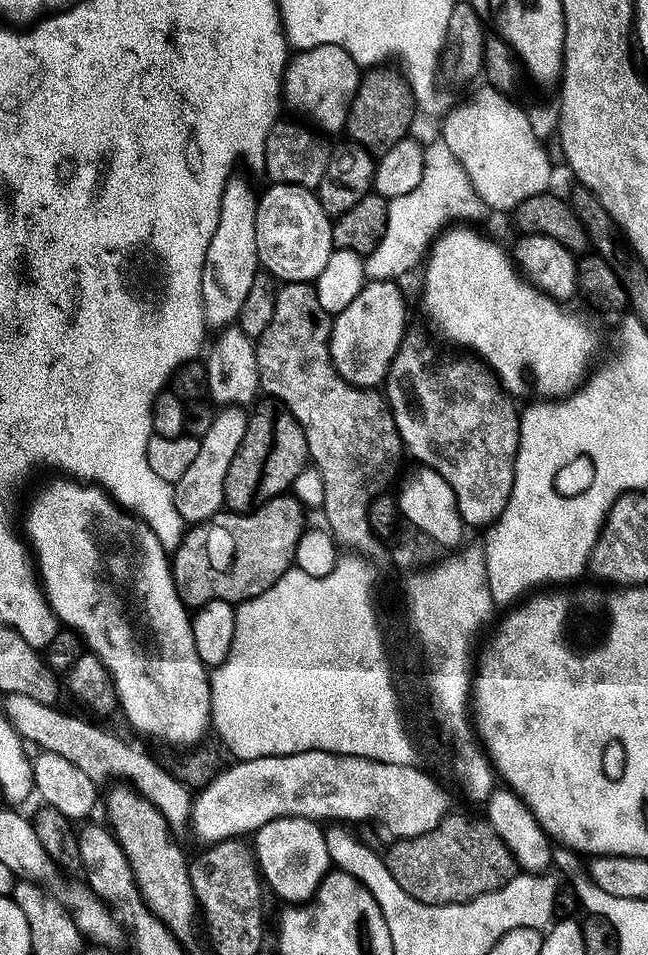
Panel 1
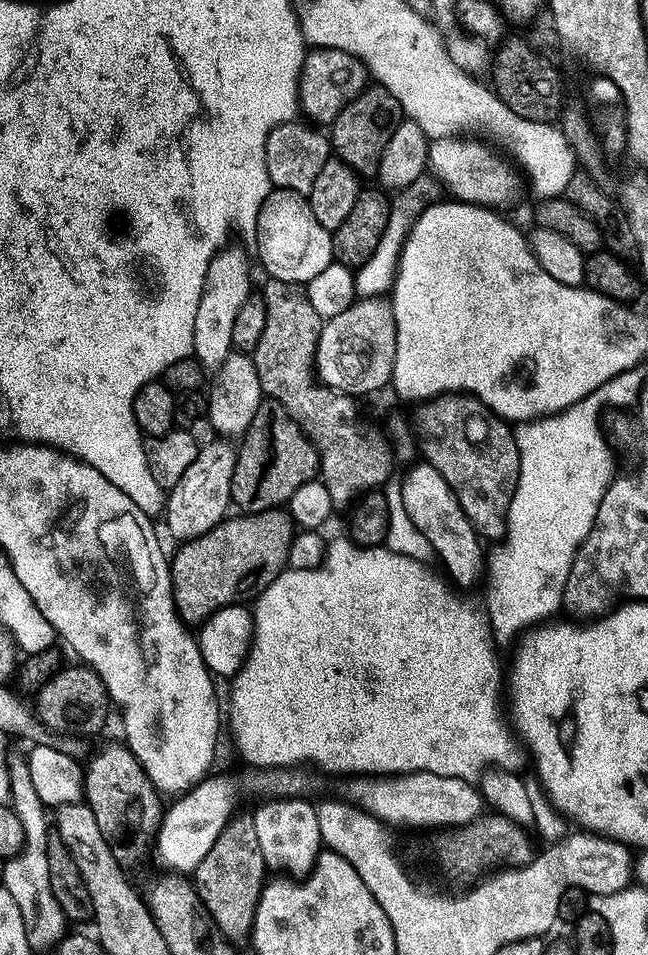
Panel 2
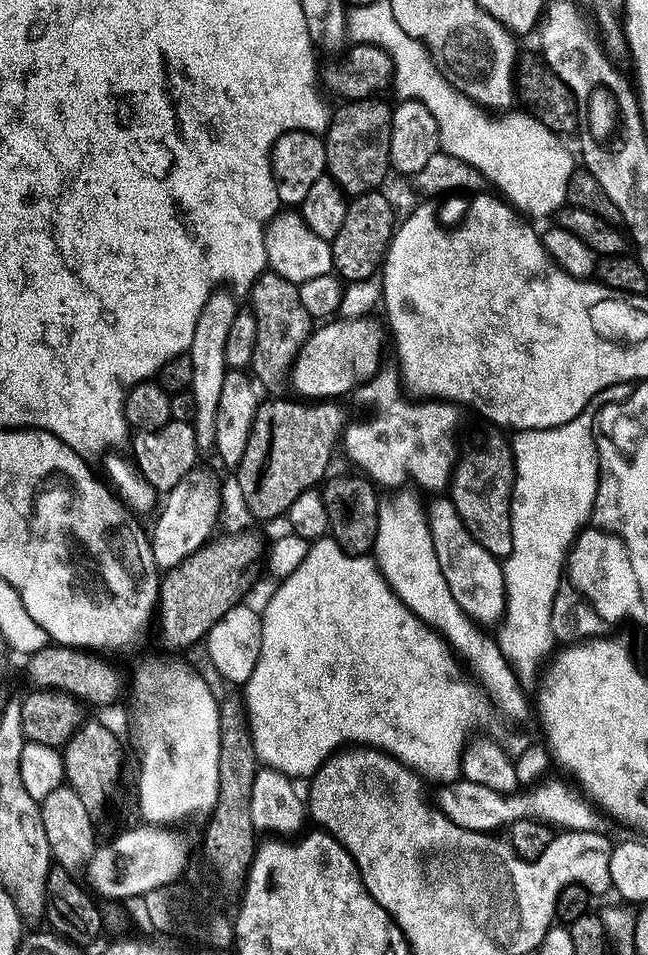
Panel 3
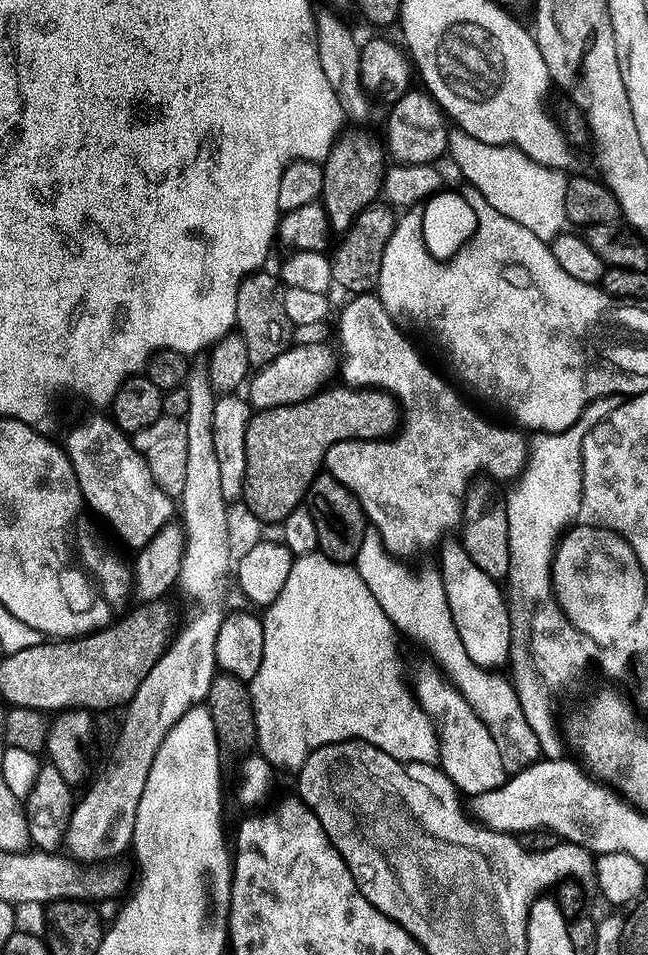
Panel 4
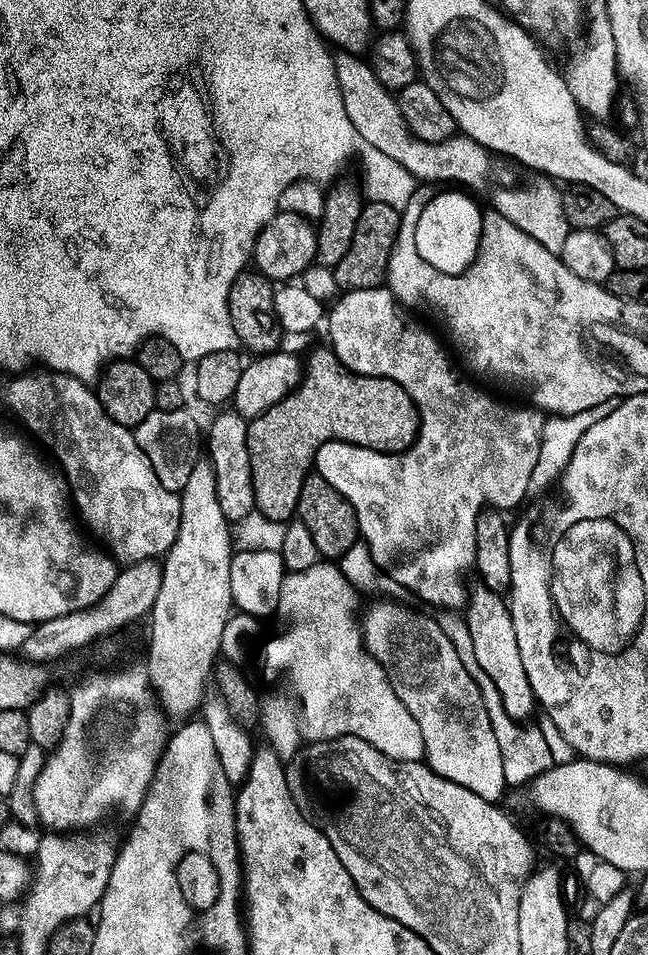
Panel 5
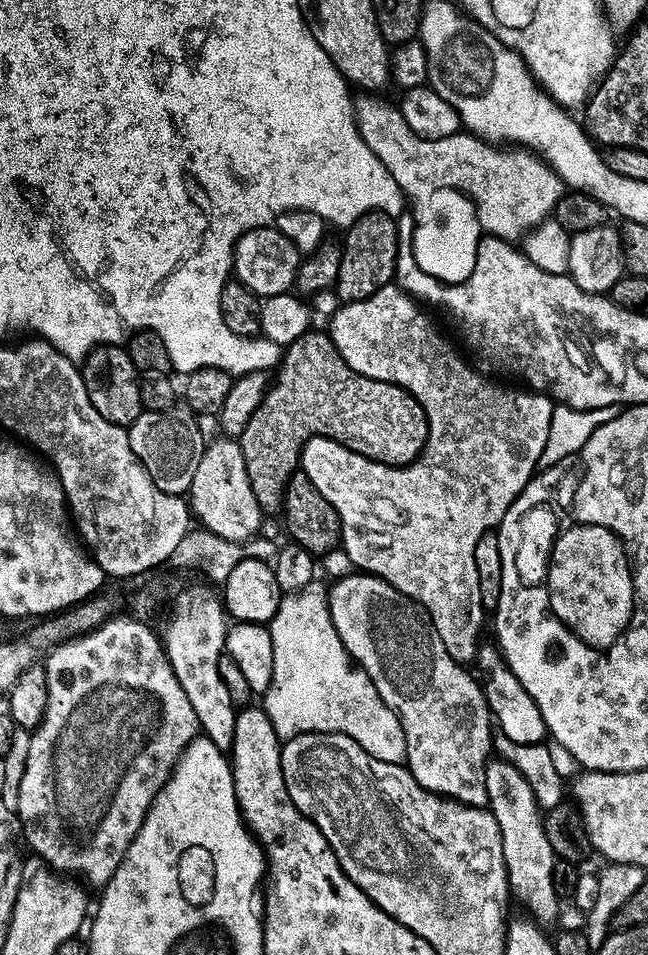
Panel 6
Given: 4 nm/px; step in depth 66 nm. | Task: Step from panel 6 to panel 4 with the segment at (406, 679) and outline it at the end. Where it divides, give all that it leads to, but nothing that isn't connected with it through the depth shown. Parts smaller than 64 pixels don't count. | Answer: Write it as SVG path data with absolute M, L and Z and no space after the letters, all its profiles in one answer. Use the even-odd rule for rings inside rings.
M437 672L426 673L417 684L414 684L414 695L424 711L438 721L439 767L464 794L485 792L502 786L506 779L504 759L490 730L486 730L486 726L470 707L460 689Z

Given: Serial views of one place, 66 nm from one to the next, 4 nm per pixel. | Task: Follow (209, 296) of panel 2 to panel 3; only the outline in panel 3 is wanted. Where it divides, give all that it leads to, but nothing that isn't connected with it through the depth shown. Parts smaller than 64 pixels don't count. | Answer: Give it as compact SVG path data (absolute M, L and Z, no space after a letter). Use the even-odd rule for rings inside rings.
M217 290L212 297L202 306L202 314L198 314L198 326L194 328L192 345L188 348L187 355L194 366L191 391L194 394L194 418L192 427L196 429L196 447L201 453L211 453L215 449L214 418L218 418L218 397L222 395L222 382L226 371L226 333L234 322L234 314L238 311L238 304L231 296L231 291Z

